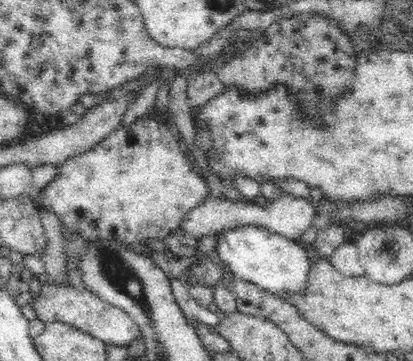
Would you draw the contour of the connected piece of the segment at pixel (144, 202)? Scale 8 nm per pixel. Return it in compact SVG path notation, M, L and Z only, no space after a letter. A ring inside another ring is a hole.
M144 116L137 119L130 126L120 125L116 130L113 130L108 136L105 136L98 144L95 144L88 152L67 158L61 165L57 165L57 173L54 180L51 180L47 186L42 189L38 200L36 200L37 208L42 210L49 210L53 212L61 224L65 226L71 233L77 232L82 235L85 241L98 242L98 240L110 240L114 237L127 245L136 246L145 241L160 240L168 237L173 231L178 228L182 219L186 218L192 209L195 209L198 204L203 203L203 200L208 198L210 189L206 182L205 177L202 175L192 161L192 158L178 143L177 133L168 124L157 122L150 116Z

